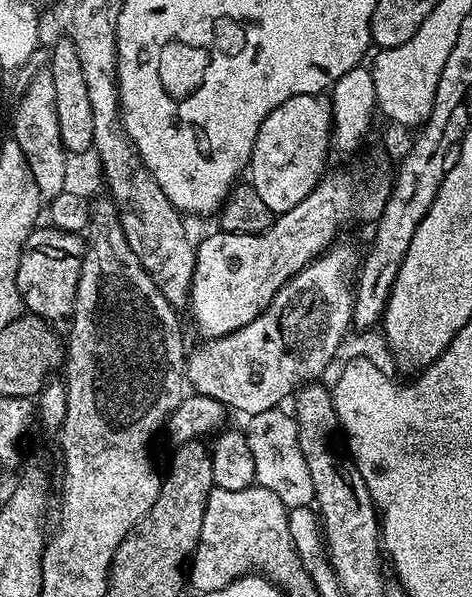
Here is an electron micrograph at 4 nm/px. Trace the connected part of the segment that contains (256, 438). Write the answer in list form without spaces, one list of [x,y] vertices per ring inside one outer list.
[[[273,409],[258,413],[247,420],[246,434],[250,453],[254,453],[256,483],[270,489],[277,495],[284,506],[291,509],[306,506],[315,500],[314,481],[310,481],[310,469],[306,469],[306,457],[302,457],[300,448],[300,429],[295,418],[284,409]]]

